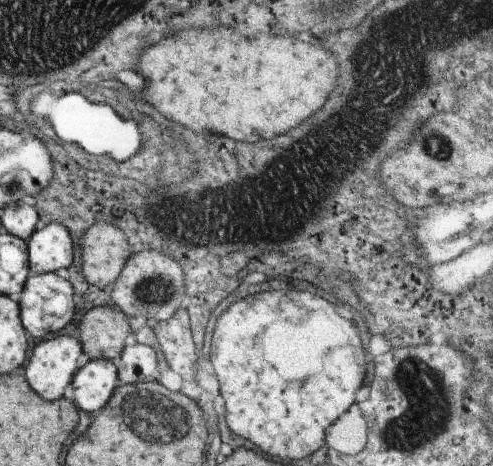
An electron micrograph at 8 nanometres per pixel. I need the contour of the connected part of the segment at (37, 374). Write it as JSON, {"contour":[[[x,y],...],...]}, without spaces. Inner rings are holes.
{"contour":[[[56,336],[48,340],[40,341],[33,348],[28,366],[26,366],[26,381],[36,394],[40,394],[46,400],[58,400],[63,398],[64,389],[72,383],[72,376],[82,365],[84,354],[80,342],[70,336]]]}

